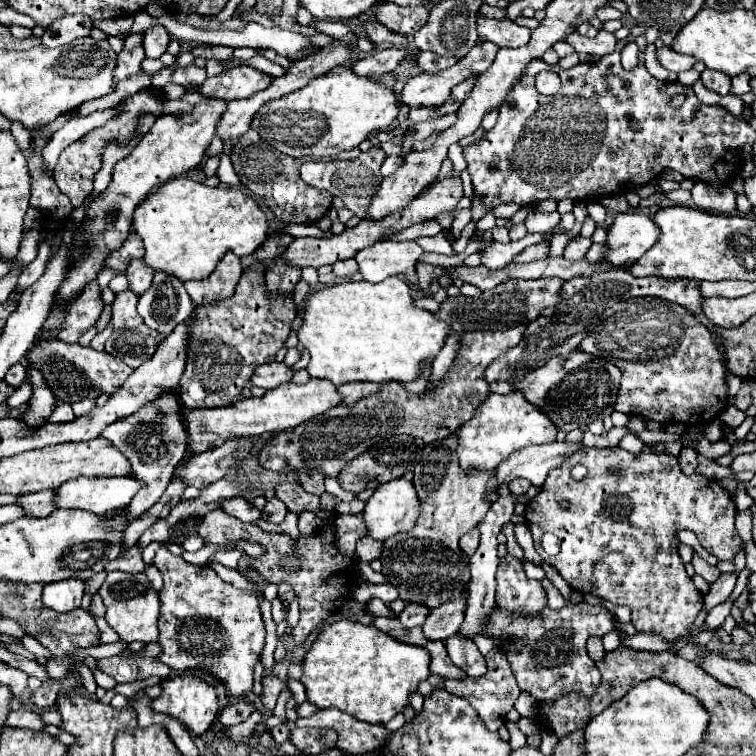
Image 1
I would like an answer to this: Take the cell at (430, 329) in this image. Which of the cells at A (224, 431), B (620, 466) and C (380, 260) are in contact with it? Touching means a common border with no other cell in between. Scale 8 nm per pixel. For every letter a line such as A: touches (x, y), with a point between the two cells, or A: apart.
A: touches (326, 380)
B: apart
C: touches (377, 281)

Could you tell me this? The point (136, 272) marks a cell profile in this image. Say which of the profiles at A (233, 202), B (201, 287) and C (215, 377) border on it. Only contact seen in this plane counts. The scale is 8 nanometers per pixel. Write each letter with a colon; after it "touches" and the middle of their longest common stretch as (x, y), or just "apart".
A: touches (148, 265)
B: apart
C: apart

